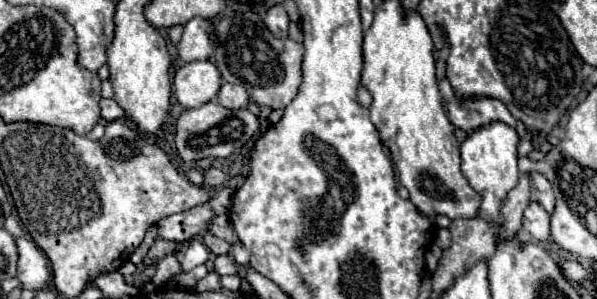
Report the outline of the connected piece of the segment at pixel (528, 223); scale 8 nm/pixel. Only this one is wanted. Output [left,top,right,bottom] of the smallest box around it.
[522,202,550,244]

